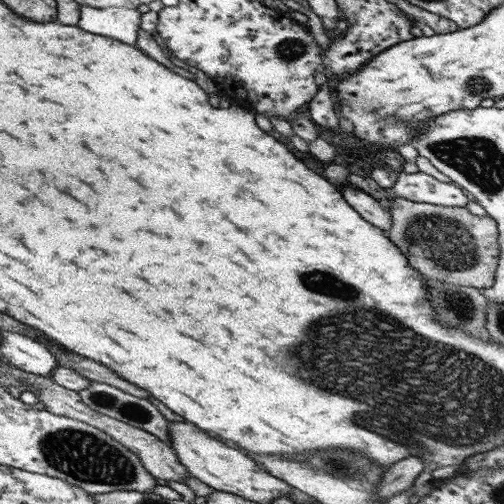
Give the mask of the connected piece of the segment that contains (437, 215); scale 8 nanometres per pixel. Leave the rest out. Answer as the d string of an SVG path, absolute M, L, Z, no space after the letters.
M397 198L384 204L392 215L388 238L408 258L408 264L428 279L472 286L481 290L494 284L500 261L498 224L488 215L477 216L466 207L438 206Z

